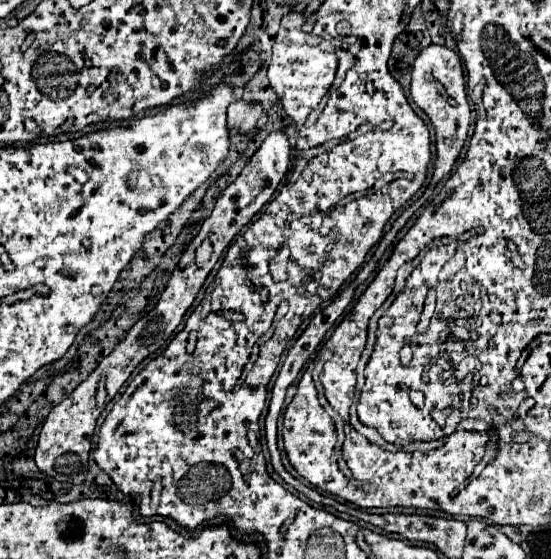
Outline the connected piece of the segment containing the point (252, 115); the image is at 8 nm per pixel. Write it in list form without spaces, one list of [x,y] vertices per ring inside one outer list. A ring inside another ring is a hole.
[[[239,99],[235,103],[231,103],[231,107],[227,107],[227,123],[229,127],[237,127],[235,131],[243,133],[243,135],[252,132],[257,128],[257,123],[263,117],[264,111],[259,103],[247,103]]]

